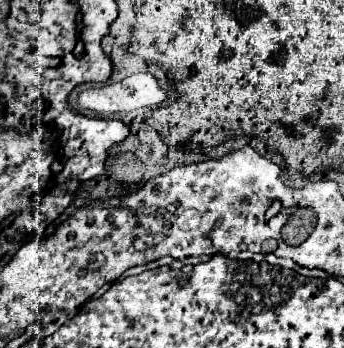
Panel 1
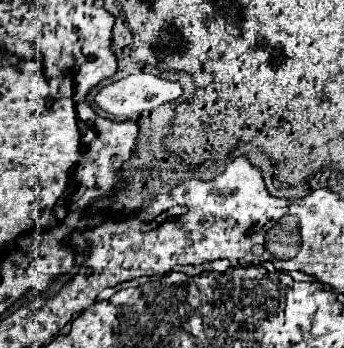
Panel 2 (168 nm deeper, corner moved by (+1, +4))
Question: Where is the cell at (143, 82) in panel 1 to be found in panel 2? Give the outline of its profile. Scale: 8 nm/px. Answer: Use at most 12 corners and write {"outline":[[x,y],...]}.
{"outline":[[131,74],[103,86],[95,102],[131,118],[183,90],[155,74]]}

